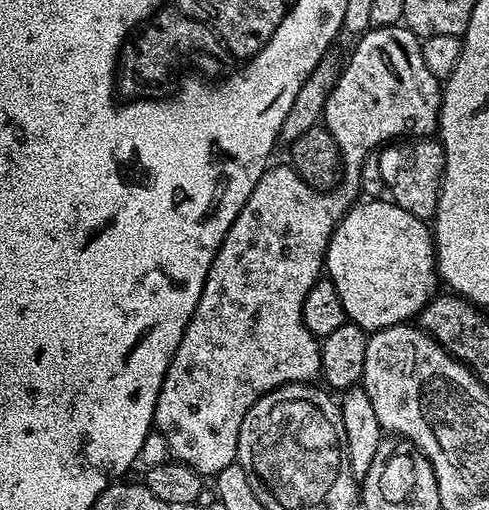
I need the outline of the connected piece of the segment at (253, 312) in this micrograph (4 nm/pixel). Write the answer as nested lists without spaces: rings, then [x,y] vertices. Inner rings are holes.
[[[401,24],[396,26],[373,26],[368,32],[356,39],[354,46],[357,47],[350,52],[349,59],[344,59],[339,80],[335,84],[331,96],[327,96],[327,104],[323,115],[323,126],[326,130],[329,130],[341,153],[343,169],[340,181],[332,190],[317,190],[304,182],[292,165],[277,166],[277,164],[273,164],[263,172],[259,184],[255,184],[251,196],[247,196],[247,204],[243,204],[239,216],[235,216],[235,224],[231,224],[231,228],[227,232],[227,236],[211,264],[211,268],[207,272],[207,280],[203,284],[199,304],[183,332],[183,340],[179,340],[179,348],[175,348],[175,356],[167,368],[167,376],[163,376],[163,388],[159,392],[159,400],[155,404],[155,412],[153,413],[153,425],[156,433],[159,432],[165,437],[165,446],[173,453],[170,455],[176,461],[190,466],[197,474],[215,476],[219,472],[223,472],[223,468],[236,463],[239,424],[243,424],[243,416],[251,408],[251,404],[255,404],[255,400],[259,400],[267,392],[271,392],[275,388],[286,386],[292,382],[312,383],[320,375],[321,352],[319,340],[307,328],[307,324],[303,324],[303,300],[307,300],[307,292],[311,292],[311,288],[317,283],[318,278],[322,277],[325,253],[335,228],[341,222],[341,217],[349,211],[350,206],[358,201],[363,160],[369,153],[392,143],[394,140],[401,140],[406,136],[412,136],[414,139],[424,139],[438,129],[437,121],[441,115],[441,92],[443,86],[439,79],[433,75],[431,68],[427,68],[427,64],[423,61],[421,44],[422,39],[418,38],[416,34],[412,34],[410,30],[406,30],[404,25]]]

